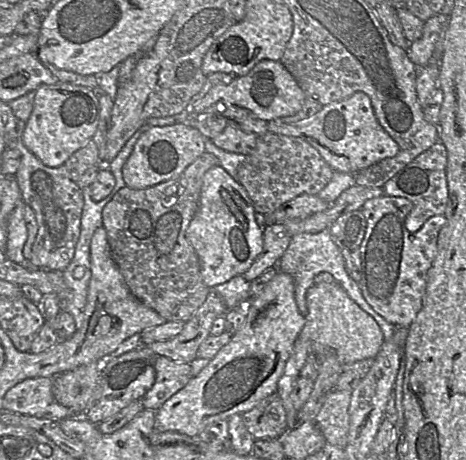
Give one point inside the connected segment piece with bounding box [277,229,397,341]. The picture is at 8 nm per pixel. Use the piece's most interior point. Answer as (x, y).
(309, 254)

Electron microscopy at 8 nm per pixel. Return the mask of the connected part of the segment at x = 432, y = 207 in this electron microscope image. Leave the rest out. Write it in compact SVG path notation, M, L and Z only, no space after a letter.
M438 142L403 167L382 187L384 195L407 198L413 203L414 207L405 219L409 231L416 232L432 216L444 214L448 201L446 167L447 150Z

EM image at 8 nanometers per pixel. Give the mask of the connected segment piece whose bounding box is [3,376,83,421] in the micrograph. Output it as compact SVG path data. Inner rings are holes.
M49 376L49 377L26 379L19 382L18 384L16 384L6 392L3 398L4 412L19 413L22 415L33 416L36 418L44 418L44 419L57 420L57 421L62 421L66 418L73 416L83 416L83 415L76 415L69 408L59 404L55 400L52 392L53 381L54 381L54 376Z

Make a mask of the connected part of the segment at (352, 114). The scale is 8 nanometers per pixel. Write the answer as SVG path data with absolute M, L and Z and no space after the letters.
M356 92L340 102L323 106L321 110L306 121L297 124L284 124L279 120L269 121L268 132L301 138L313 146L334 170L357 174L358 172L394 157L399 145L381 127L376 119L371 100L363 92Z

